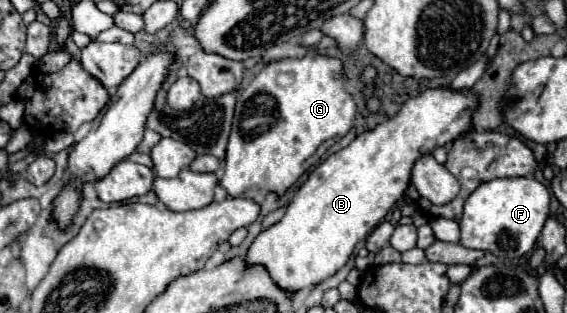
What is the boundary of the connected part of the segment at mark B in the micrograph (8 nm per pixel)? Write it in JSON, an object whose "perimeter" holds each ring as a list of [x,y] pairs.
{"perimeter":[[[447,88],[425,90],[417,98],[407,100],[401,106],[401,112],[379,124],[375,130],[369,130],[357,136],[347,148],[331,154],[325,162],[321,162],[307,178],[307,182],[297,190],[293,200],[289,202],[285,216],[263,230],[245,254],[245,266],[263,266],[271,274],[273,282],[291,294],[297,294],[303,288],[315,286],[327,278],[331,278],[337,270],[341,270],[353,248],[359,240],[367,238],[369,232],[385,218],[385,214],[401,200],[407,190],[411,178],[411,166],[415,158],[421,154],[433,152],[437,146],[449,146],[455,138],[465,134],[471,128],[471,118],[467,118],[467,110],[475,106],[475,98],[471,98],[471,90],[463,90],[463,94],[451,94]]]}

